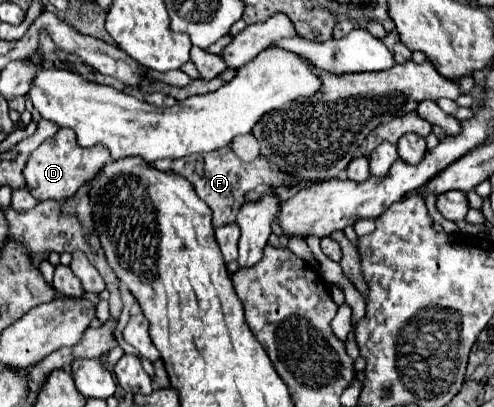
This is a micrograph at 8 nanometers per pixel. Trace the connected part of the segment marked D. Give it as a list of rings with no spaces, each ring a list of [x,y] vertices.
[[[59,128],[59,132],[45,140],[37,150],[31,152],[27,166],[23,170],[27,188],[35,200],[65,200],[73,196],[87,180],[91,180],[101,166],[105,166],[111,160],[111,154],[103,144],[83,148],[75,140],[75,132],[69,128]]]

